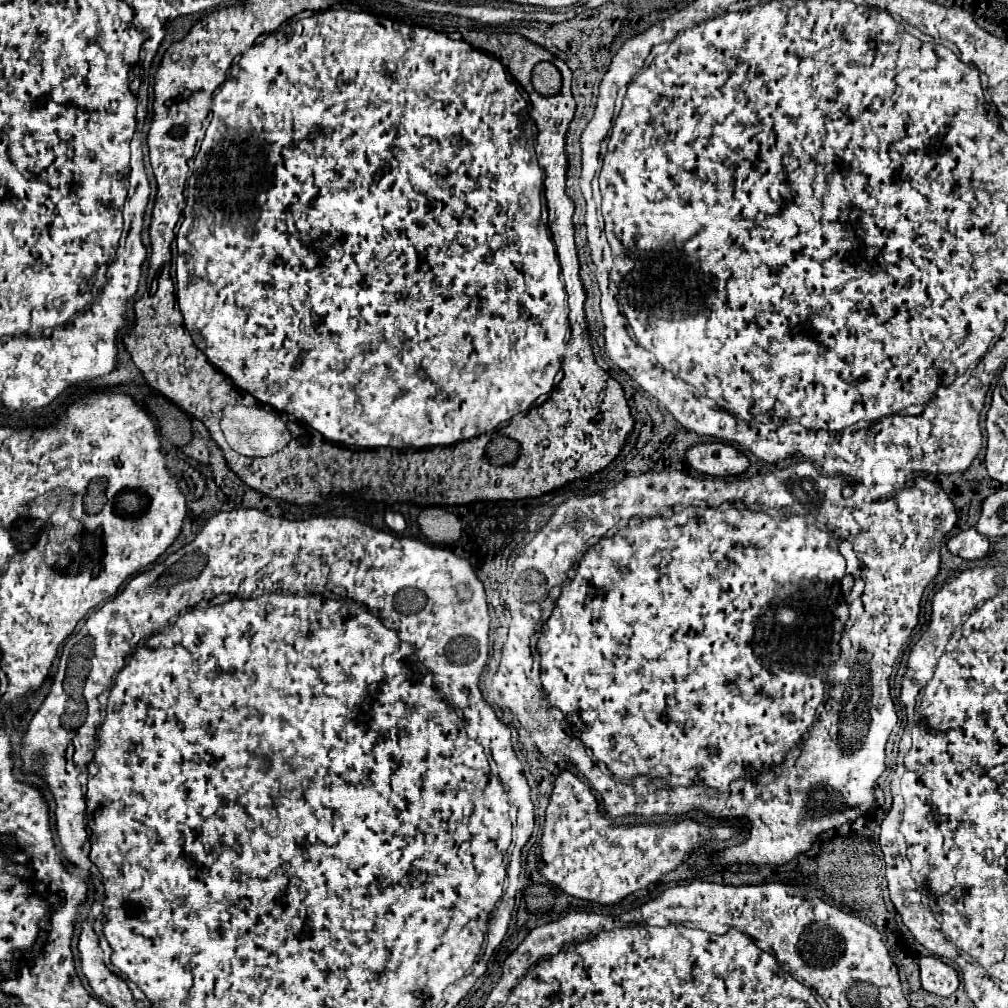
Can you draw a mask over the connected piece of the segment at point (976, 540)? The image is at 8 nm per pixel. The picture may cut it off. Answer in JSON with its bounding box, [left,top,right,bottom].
[947,527,989,561]

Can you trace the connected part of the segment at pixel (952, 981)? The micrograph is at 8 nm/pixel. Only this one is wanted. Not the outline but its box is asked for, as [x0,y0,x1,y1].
[921,957,959,997]

